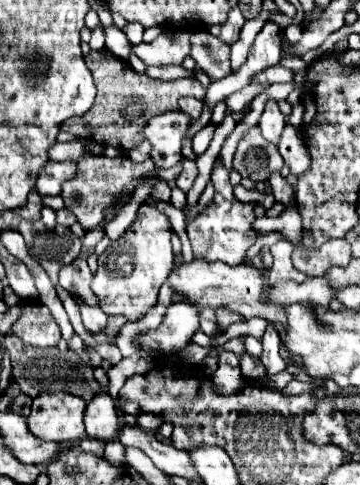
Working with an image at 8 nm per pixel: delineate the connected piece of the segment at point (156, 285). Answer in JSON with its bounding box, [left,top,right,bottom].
[91,204,173,320]

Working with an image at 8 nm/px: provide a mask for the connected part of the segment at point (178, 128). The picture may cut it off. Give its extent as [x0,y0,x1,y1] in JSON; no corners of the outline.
[143,110,193,168]

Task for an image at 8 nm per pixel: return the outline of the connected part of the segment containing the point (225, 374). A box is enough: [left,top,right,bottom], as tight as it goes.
[213,350,245,394]

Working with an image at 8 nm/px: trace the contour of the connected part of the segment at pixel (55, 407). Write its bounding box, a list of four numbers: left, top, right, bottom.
[27,390,85,442]

